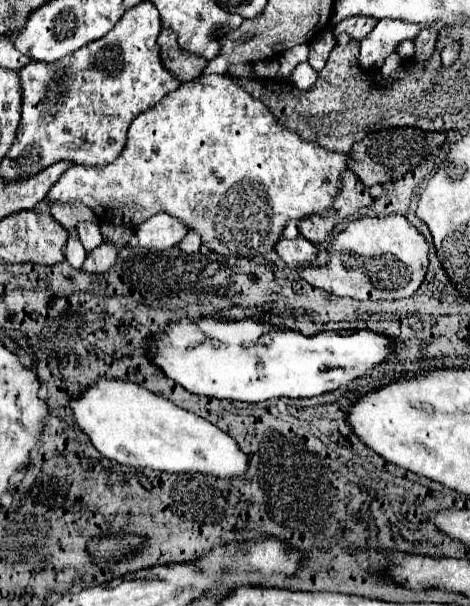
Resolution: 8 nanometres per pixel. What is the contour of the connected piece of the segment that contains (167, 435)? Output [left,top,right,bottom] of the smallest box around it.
[70,378,248,478]

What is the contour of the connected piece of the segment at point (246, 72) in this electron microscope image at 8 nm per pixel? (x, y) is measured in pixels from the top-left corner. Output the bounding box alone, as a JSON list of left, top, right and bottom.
[226,64,256,80]

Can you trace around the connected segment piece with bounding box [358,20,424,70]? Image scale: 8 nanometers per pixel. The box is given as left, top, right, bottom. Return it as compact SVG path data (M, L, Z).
M380 20L376 28L362 40L360 46L360 66L380 68L388 54L406 38L416 38L416 34L424 28L424 24L412 24L402 20Z

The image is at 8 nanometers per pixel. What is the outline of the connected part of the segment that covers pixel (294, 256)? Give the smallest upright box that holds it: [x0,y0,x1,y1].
[276,236,318,266]

